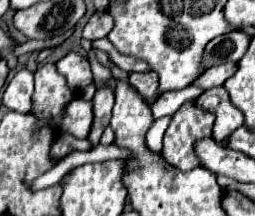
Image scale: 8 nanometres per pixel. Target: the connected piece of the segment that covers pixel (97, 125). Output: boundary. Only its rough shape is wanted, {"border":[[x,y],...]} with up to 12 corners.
{"border":[[97,89],[93,97],[95,119],[89,133],[99,143],[109,125],[113,109],[113,89]]}

